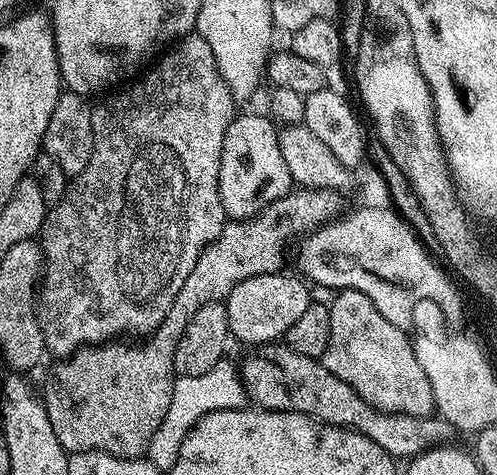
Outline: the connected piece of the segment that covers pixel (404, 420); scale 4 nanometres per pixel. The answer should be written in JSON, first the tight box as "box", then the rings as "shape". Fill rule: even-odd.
{"box":[240,343,456,459],"shape":[[[271,343],[261,351],[254,351],[251,357],[240,361],[240,376],[242,386],[246,388],[247,398],[259,409],[275,409],[281,413],[303,413],[315,422],[323,425],[339,425],[341,429],[354,429],[357,433],[363,433],[368,439],[376,443],[376,447],[384,447],[389,457],[395,459],[413,459],[424,451],[439,445],[451,444],[455,439],[456,430],[448,419],[431,415],[429,417],[417,417],[416,415],[404,415],[403,413],[385,413],[379,409],[373,409],[367,401],[360,399],[344,379],[336,379],[332,371],[322,366],[321,360],[308,355],[296,355],[296,351],[289,349],[285,343]]]}

